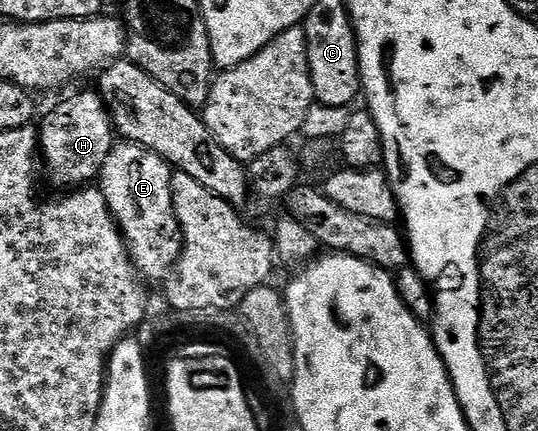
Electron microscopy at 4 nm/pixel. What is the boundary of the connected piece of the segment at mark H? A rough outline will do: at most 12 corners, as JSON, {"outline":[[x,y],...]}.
{"outline":[[97,92],[62,101],[40,124],[54,185],[86,187],[116,144]]}

